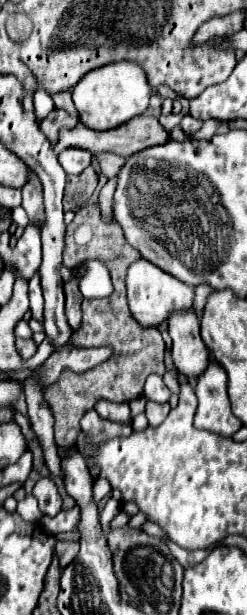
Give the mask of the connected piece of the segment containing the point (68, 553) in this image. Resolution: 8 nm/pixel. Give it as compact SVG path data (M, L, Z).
M58 541L54 551L56 551L58 559L60 559L60 567L64 569L78 555L78 543L76 541Z

